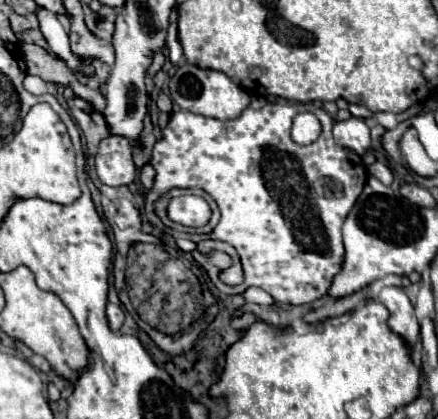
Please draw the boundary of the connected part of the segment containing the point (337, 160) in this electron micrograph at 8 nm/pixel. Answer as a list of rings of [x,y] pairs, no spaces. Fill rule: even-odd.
[[[283,98],[265,105],[259,111],[249,107],[245,109],[245,113],[241,113],[241,117],[233,121],[217,121],[217,119],[209,119],[209,117],[201,117],[201,115],[177,109],[171,113],[171,119],[163,131],[163,137],[153,147],[151,165],[155,167],[157,175],[155,175],[153,187],[145,193],[145,205],[149,213],[153,213],[155,199],[173,187],[181,187],[181,189],[201,187],[219,205],[221,221],[217,223],[215,231],[203,237],[219,239],[233,245],[235,251],[239,253],[243,273],[245,273],[245,279],[241,285],[229,287],[225,283],[215,283],[215,287],[221,293],[235,295],[255,285],[267,291],[273,299],[281,303],[303,305],[323,297],[329,291],[335,275],[341,271],[341,265],[345,259],[341,227],[345,223],[345,217],[353,209],[357,197],[361,195],[365,181],[369,179],[369,171],[363,159],[355,151],[343,149],[333,141],[331,115],[327,115],[323,109],[315,107],[313,103],[307,103],[307,111],[315,113],[317,119],[321,121],[323,125],[321,137],[307,147],[293,143],[291,123],[299,111],[303,111],[303,103],[295,103]],[[269,157],[275,157],[273,185],[267,185],[263,175],[263,163]]]

